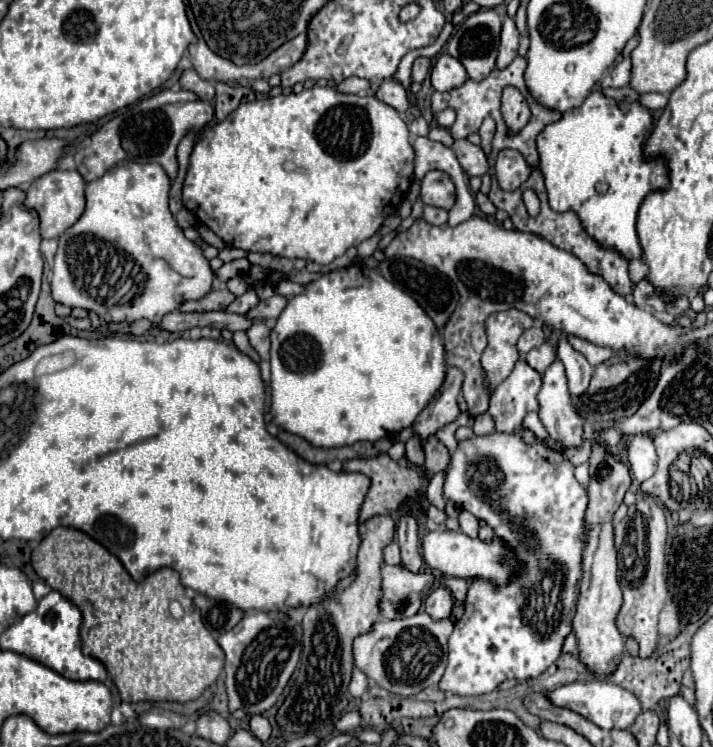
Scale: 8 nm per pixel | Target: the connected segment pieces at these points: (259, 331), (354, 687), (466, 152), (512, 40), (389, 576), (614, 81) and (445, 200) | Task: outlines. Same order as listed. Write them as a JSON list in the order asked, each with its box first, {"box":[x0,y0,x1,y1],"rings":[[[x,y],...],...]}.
[{"box":[246,322,270,360],"rings":[[[254,322],[252,328],[246,330],[252,348],[260,354],[262,360],[270,360],[270,328],[264,322]]]},{"box":[348,668,368,698],"rings":[[[358,668],[352,670],[352,680],[348,684],[348,692],[354,696],[354,698],[360,698],[368,688],[368,678],[364,676],[364,672],[360,672]]]},{"box":[452,140,488,176],"rings":[[[454,140],[452,150],[458,162],[462,160],[462,168],[468,176],[484,176],[488,172],[488,158],[480,146],[470,144],[468,140]]]},{"box":[496,16,520,70],"rings":[[[504,16],[504,24],[502,24],[502,42],[500,42],[498,58],[496,58],[496,68],[498,68],[498,70],[506,68],[506,66],[516,58],[518,40],[520,40],[520,34],[518,34],[518,30],[516,30],[514,20],[508,18],[508,16]]]},{"box":[380,564,434,618],"rings":[[[382,564],[380,614],[384,618],[408,618],[420,610],[420,602],[434,586],[434,576],[410,572],[402,566]]]},{"box":[600,58,630,88],"rings":[[[624,58],[620,64],[616,64],[610,72],[604,74],[600,86],[602,88],[618,88],[618,86],[628,86],[630,82],[630,58]]]},{"box":[420,170,456,210],"rings":[[[430,170],[422,180],[420,198],[422,198],[424,204],[450,210],[454,206],[454,202],[456,202],[454,184],[452,184],[450,176],[440,172],[440,170]]]}]

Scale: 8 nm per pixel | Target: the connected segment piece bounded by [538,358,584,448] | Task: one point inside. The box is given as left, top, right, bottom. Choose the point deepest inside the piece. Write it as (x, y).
(556, 412)

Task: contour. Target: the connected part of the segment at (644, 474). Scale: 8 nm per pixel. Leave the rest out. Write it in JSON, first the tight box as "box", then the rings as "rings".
{"box":[626,434,656,482],"rings":[[[636,434],[628,440],[626,446],[626,454],[628,454],[628,464],[630,464],[630,472],[638,482],[648,480],[654,472],[656,472],[656,448],[654,448],[654,440],[646,434]]]}

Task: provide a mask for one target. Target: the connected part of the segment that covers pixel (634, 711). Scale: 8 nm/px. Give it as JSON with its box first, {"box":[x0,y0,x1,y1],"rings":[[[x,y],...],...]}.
{"box":[548,682,642,730],"rings":[[[580,682],[580,684],[568,684],[568,686],[560,686],[552,692],[548,692],[548,698],[556,704],[556,706],[562,706],[562,708],[570,708],[574,712],[578,712],[580,716],[592,720],[596,726],[604,728],[604,730],[612,730],[612,728],[618,728],[618,730],[628,730],[634,722],[636,722],[636,716],[640,716],[642,712],[642,704],[640,700],[624,690],[622,686],[614,684],[614,682]]]}

